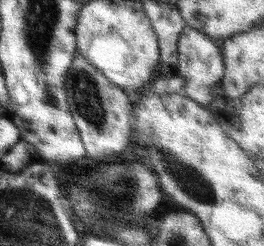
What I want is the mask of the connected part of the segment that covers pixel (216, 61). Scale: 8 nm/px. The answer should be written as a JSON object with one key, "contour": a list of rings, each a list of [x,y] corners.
{"contour":[[[187,25],[179,35],[177,45],[177,71],[175,71],[175,74],[184,78],[183,95],[203,106],[207,106],[213,99],[211,97],[213,86],[217,85],[223,77],[223,73],[225,73],[225,62],[223,62],[221,48],[207,34]]]}

